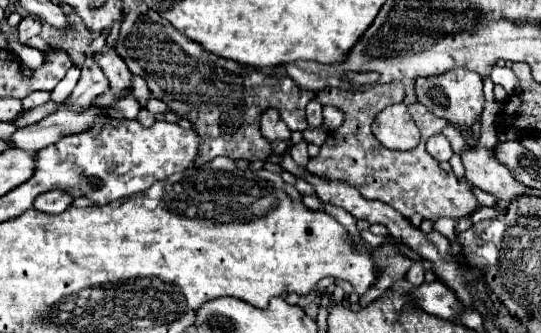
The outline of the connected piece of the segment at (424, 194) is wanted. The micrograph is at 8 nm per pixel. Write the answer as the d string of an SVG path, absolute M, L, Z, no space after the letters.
M400 81L392 83L378 83L366 91L344 91L326 87L316 93L316 99L322 105L334 105L344 111L344 123L332 131L326 139L326 143L320 149L330 149L330 159L322 157L310 158L307 165L309 172L320 177L326 177L331 181L344 181L360 191L364 199L378 199L390 207L394 207L404 217L410 217L412 213L418 213L422 219L438 221L442 217L468 217L472 215L480 203L476 201L472 187L466 181L460 181L454 173L446 173L438 167L438 161L426 153L426 141L434 133L440 133L442 127L446 127L446 121L438 121L438 117L432 117L432 113L420 105L408 105L408 111L418 125L422 139L418 147L412 151L392 151L386 149L370 131L370 125L374 123L376 115L394 103L402 103L404 99L404 85Z

